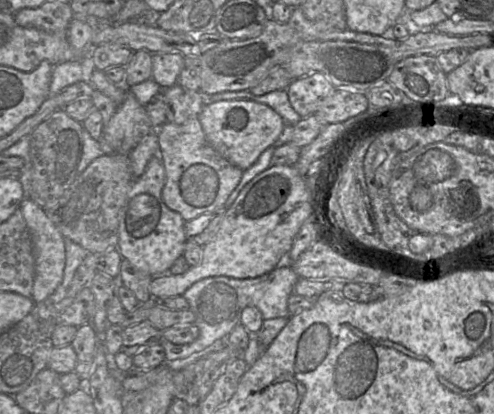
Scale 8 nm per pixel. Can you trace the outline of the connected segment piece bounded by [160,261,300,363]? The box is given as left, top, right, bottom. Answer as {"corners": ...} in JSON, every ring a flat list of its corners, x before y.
{"corners":[[285,261,271,272,256,278,236,279,224,276,208,277,195,282,182,295,189,303,189,309,195,314,195,323,199,336,190,344,177,345,166,339,160,340,165,350,166,362,180,362,191,355,205,350,215,341,226,339,229,333,240,324,241,312,246,307,257,308,264,319,288,318,288,298,300,278]]}

